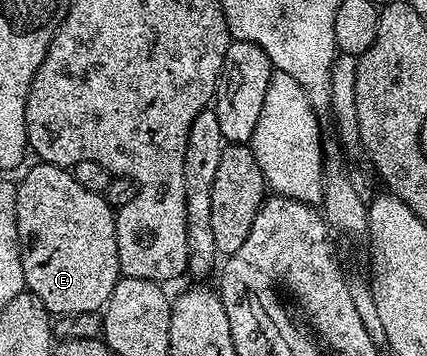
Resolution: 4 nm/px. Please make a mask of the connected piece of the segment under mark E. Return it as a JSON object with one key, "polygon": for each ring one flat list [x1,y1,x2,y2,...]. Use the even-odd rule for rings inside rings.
{"polygon":[[42,161,36,164,36,167,28,166,22,172,23,180,17,183,17,237,26,290,41,297,41,305,45,305,45,309,55,317,102,312,121,278,115,232,116,212,103,195,85,189,85,185,81,185,66,166,58,167]]}

